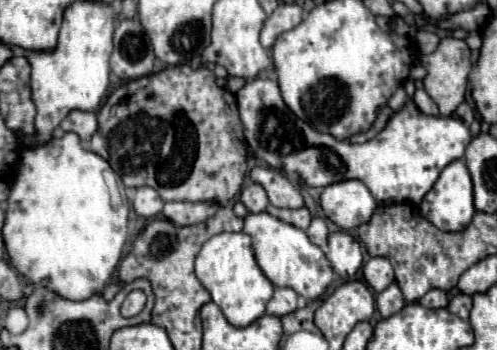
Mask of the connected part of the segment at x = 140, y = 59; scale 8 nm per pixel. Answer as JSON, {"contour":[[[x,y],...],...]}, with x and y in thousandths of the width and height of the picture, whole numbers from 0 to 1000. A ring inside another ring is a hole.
{"contour":[[[276,51],[243,57],[231,80],[231,137],[223,154],[223,200],[243,229],[284,223],[308,206],[312,149],[300,103]]]}

